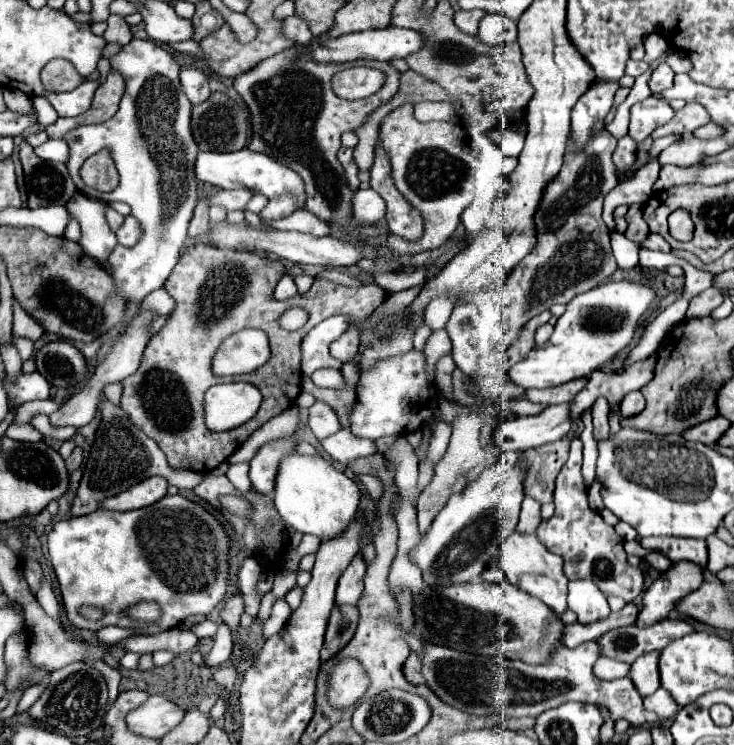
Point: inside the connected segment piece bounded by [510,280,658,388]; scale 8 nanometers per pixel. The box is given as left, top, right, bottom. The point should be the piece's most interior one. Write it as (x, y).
(598, 324)

